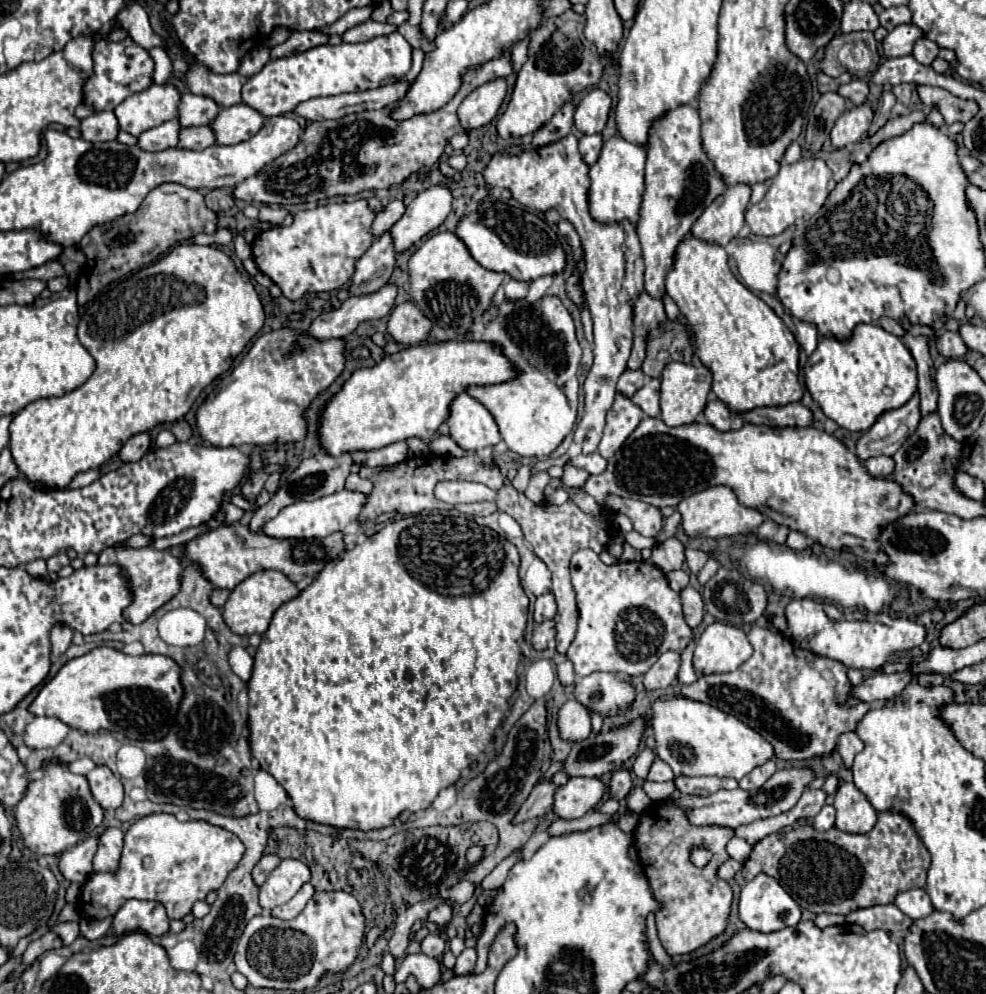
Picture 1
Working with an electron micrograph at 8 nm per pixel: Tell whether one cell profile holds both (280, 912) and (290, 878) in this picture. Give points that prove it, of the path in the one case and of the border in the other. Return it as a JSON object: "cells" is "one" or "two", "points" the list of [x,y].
{"cells":"two","points":[[271,913],[273,908],[289,902],[299,892],[301,886],[310,882]]}

